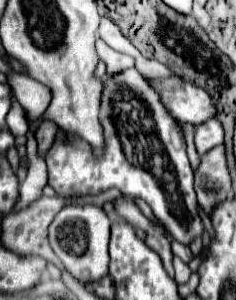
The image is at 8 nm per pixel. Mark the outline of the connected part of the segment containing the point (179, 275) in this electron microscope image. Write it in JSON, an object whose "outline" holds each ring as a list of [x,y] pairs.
{"outline":[[[174,255],[174,269],[176,269],[176,283],[186,283],[188,281],[188,277],[190,277],[190,267],[180,259],[180,257],[176,257]]]}

